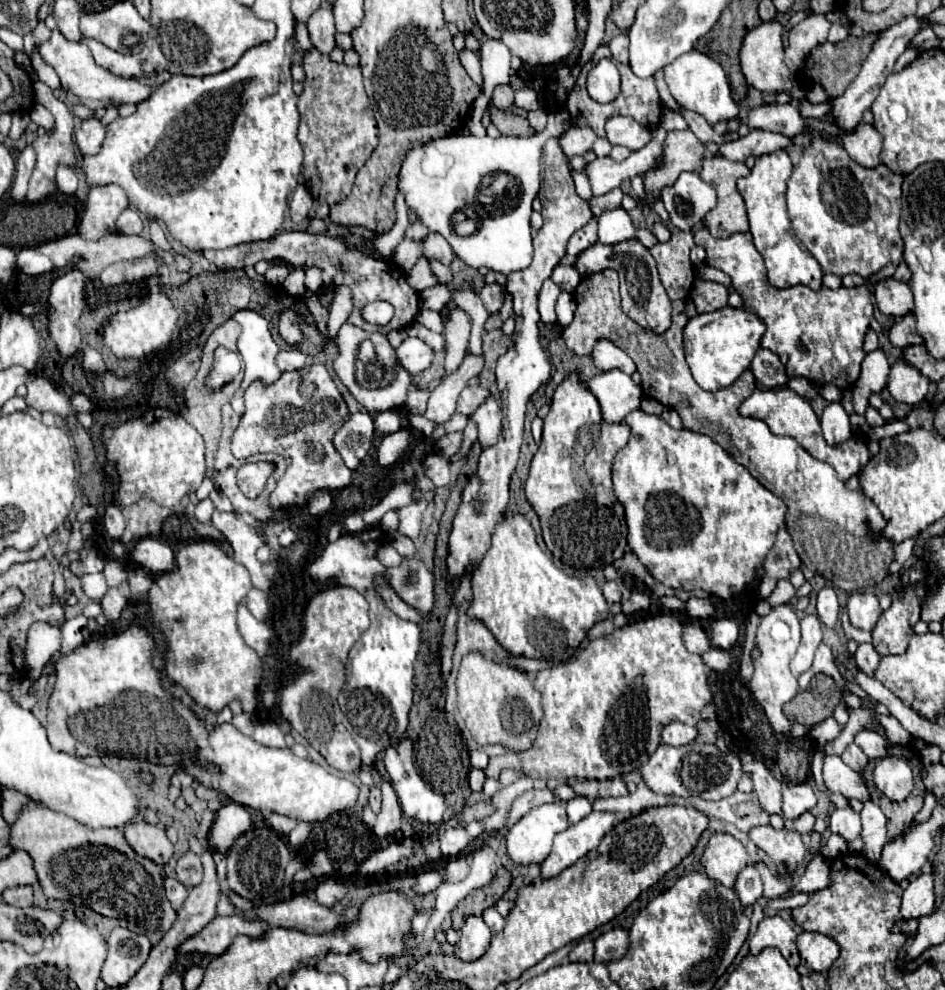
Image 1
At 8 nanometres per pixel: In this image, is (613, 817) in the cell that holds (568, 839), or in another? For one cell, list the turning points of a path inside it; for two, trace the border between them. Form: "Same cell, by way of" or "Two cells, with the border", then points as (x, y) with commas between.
Same cell, by way of (590, 829)

